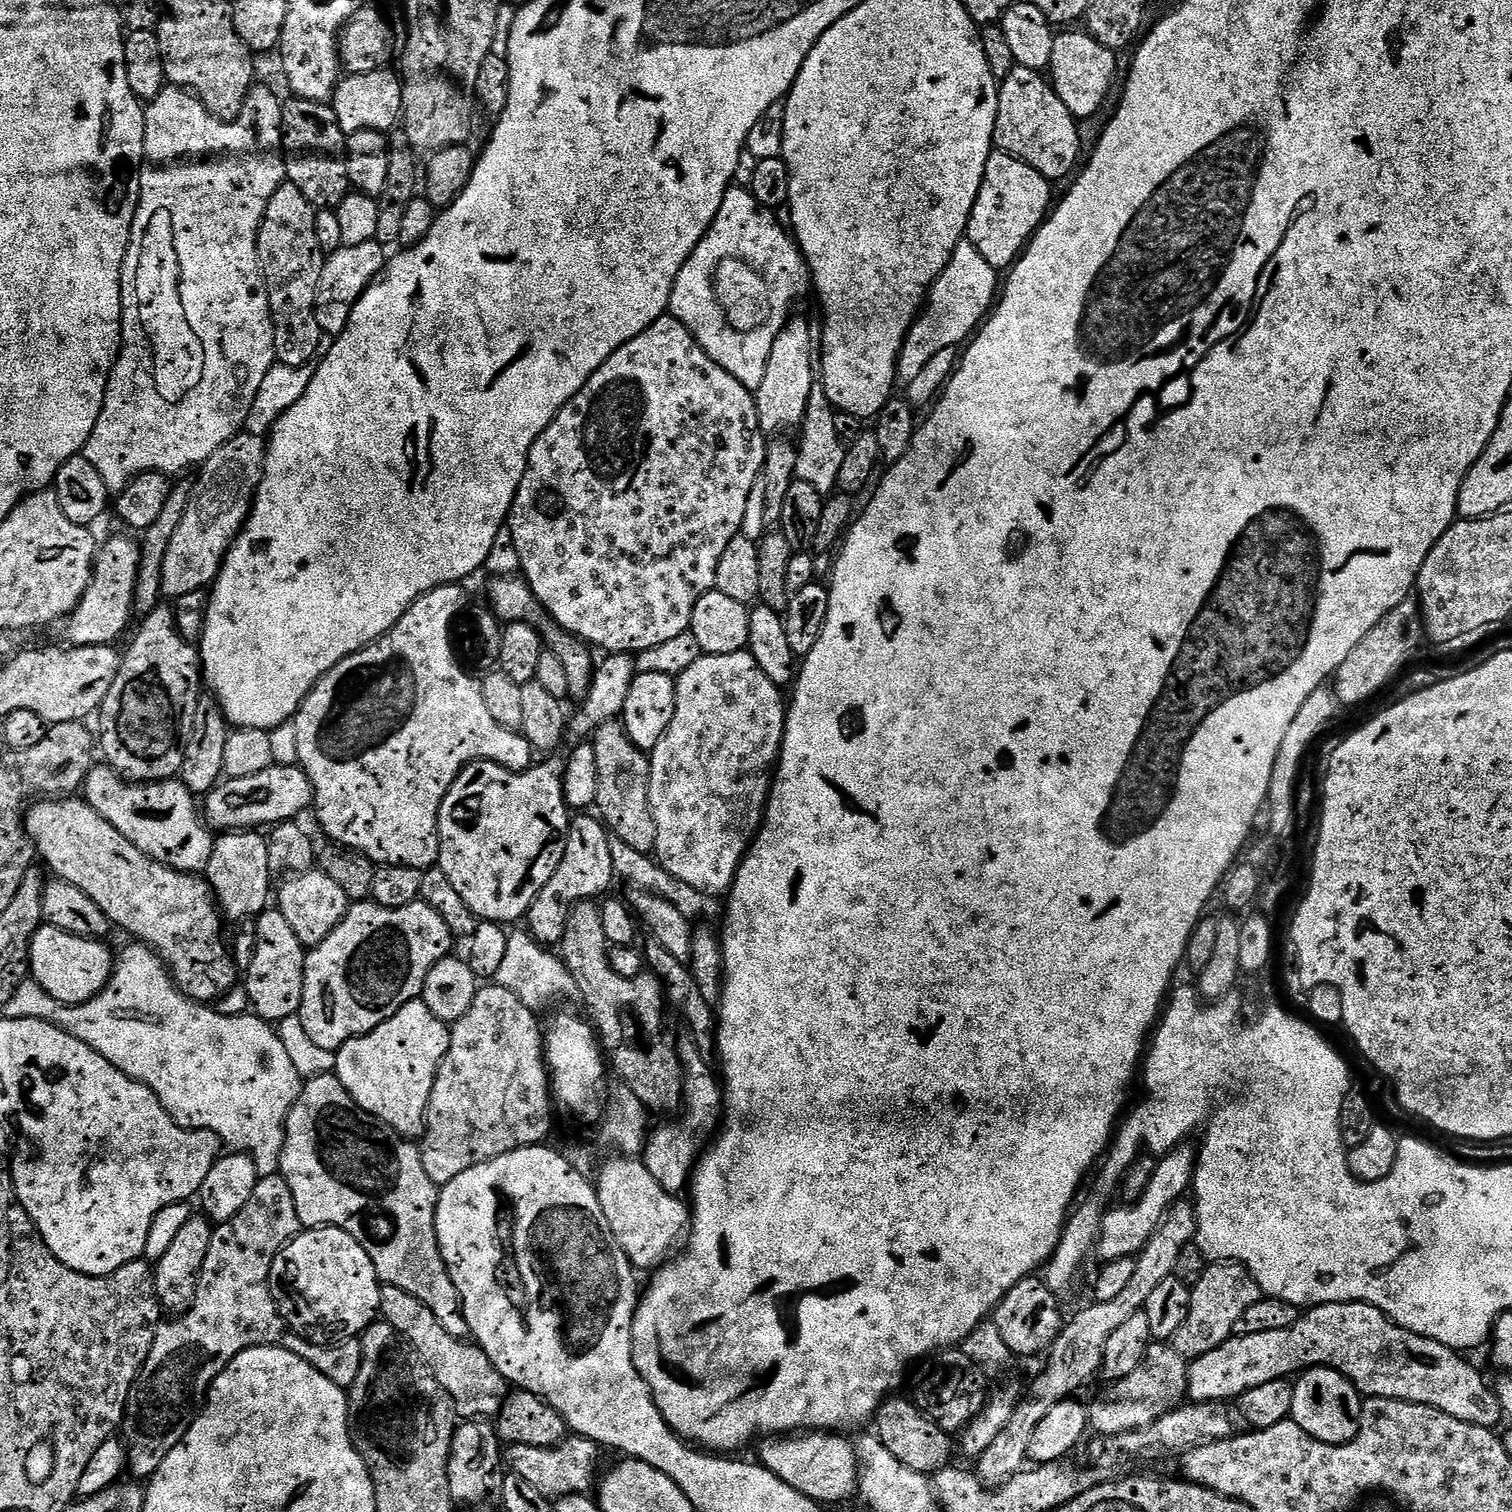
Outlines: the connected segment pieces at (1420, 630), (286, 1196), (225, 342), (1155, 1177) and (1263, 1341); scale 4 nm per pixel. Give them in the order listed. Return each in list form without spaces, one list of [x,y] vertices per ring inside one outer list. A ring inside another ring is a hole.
[[[1415,599],[1403,600],[1390,614],[1354,646],[1350,658],[1342,662],[1342,666],[1334,677],[1334,691],[1337,701],[1344,704],[1364,704],[1375,692],[1380,692],[1396,676],[1396,671],[1415,654],[1420,643],[1425,643],[1424,617],[1420,611],[1419,603]]]
[[[279,1174],[261,1176],[254,1186],[254,1194],[250,1194],[250,1202],[246,1202],[246,1206],[242,1206],[240,1213],[232,1220],[227,1220],[213,1231],[210,1254],[206,1254],[206,1262],[202,1266],[196,1301],[187,1312],[179,1318],[169,1319],[172,1320],[169,1324],[168,1321],[161,1323],[156,1331],[154,1346],[150,1350],[148,1361],[144,1363],[144,1370],[140,1374],[138,1387],[134,1392],[135,1403],[131,1405],[122,1425],[122,1436],[128,1449],[128,1468],[134,1475],[150,1478],[155,1474],[158,1466],[162,1466],[166,1454],[170,1454],[170,1450],[174,1450],[174,1446],[178,1446],[178,1442],[182,1442],[182,1438],[188,1433],[188,1427],[192,1425],[194,1419],[193,1413],[197,1411],[196,1396],[207,1397],[218,1374],[222,1374],[228,1363],[238,1358],[238,1354],[242,1354],[248,1348],[269,1346],[285,1348],[298,1354],[306,1363],[314,1365],[338,1387],[352,1389],[362,1370],[363,1343],[359,1339],[352,1338],[339,1346],[325,1346],[319,1342],[306,1340],[289,1329],[284,1319],[280,1317],[280,1309],[276,1306],[274,1288],[270,1283],[272,1267],[282,1249],[295,1236],[300,1235],[301,1231],[298,1210],[294,1206],[294,1194],[290,1194],[290,1186]]]
[[[257,83],[248,91],[248,97],[244,103],[244,108],[240,111],[240,117],[237,120],[220,120],[215,114],[204,104],[199,96],[192,95],[186,88],[178,88],[175,86],[166,86],[161,90],[153,100],[147,101],[144,110],[144,169],[140,172],[140,205],[136,211],[134,218],[134,226],[132,227],[132,241],[128,247],[128,253],[124,259],[122,266],[122,282],[120,283],[120,305],[122,306],[122,343],[120,346],[120,356],[116,359],[116,364],[112,367],[112,373],[108,379],[106,386],[106,394],[104,395],[104,405],[102,406],[102,414],[98,414],[98,422],[94,426],[94,430],[90,434],[90,438],[86,442],[82,455],[94,466],[94,470],[98,470],[98,474],[102,474],[102,478],[106,482],[109,493],[119,494],[124,491],[126,485],[130,481],[135,480],[137,476],[146,474],[147,472],[162,472],[165,474],[184,474],[193,468],[199,469],[214,454],[214,450],[218,450],[226,442],[233,440],[235,436],[241,435],[242,429],[248,423],[248,415],[254,406],[254,398],[258,398],[258,390],[262,390],[262,382],[266,379],[266,374],[270,374],[272,365],[277,363],[276,347],[274,346],[274,326],[272,325],[272,311],[270,310],[270,302],[268,301],[268,288],[264,284],[264,274],[260,270],[260,259],[258,258],[258,234],[260,233],[260,223],[264,221],[266,214],[266,206],[270,202],[270,198],[274,198],[274,190],[278,190],[286,182],[286,173],[284,171],[284,104],[279,100],[266,85]]]
[[[1185,1142],[1165,1155],[1168,1157],[1153,1170],[1144,1193],[1137,1198],[1133,1208],[1114,1209],[1113,1207],[1105,1213],[1098,1241],[1098,1255],[1100,1254],[1101,1261],[1121,1260],[1127,1256],[1135,1257],[1143,1252],[1145,1246],[1154,1238],[1169,1210],[1185,1195],[1184,1191],[1187,1188],[1189,1191],[1193,1187],[1198,1152],[1190,1145],[1191,1143]]]
[[[1346,1302],[1345,1304],[1320,1304],[1317,1308],[1307,1309],[1301,1315],[1298,1322],[1294,1322],[1294,1326],[1286,1326],[1286,1330],[1266,1330],[1266,1334],[1236,1334],[1231,1339],[1225,1341],[1224,1344],[1218,1346],[1211,1352],[1202,1354],[1201,1357],[1193,1359],[1188,1365],[1188,1396],[1193,1401],[1203,1402],[1206,1400],[1214,1400],[1217,1402],[1232,1402],[1239,1398],[1242,1394],[1246,1394],[1250,1390],[1254,1390],[1254,1386],[1262,1386],[1265,1382],[1274,1382],[1275,1380],[1288,1380],[1297,1374],[1306,1371],[1308,1368],[1329,1368],[1338,1374],[1345,1376],[1354,1387],[1360,1391],[1361,1397],[1371,1398],[1381,1396],[1382,1398],[1390,1398],[1391,1400],[1409,1400],[1411,1404],[1425,1404],[1431,1408],[1442,1410],[1446,1414],[1450,1414],[1450,1418],[1458,1418],[1462,1422],[1470,1422],[1474,1426],[1482,1426],[1483,1428],[1495,1429],[1496,1423],[1502,1420],[1502,1409],[1500,1400],[1496,1396],[1493,1385],[1484,1381],[1484,1376],[1471,1364],[1468,1360],[1463,1360],[1461,1353],[1454,1348],[1442,1346],[1442,1342],[1434,1342],[1430,1338],[1422,1338],[1418,1334],[1414,1334],[1410,1330],[1406,1330],[1402,1326],[1398,1326],[1391,1320],[1389,1316],[1382,1310],[1378,1310],[1369,1304],[1359,1304],[1358,1302]]]

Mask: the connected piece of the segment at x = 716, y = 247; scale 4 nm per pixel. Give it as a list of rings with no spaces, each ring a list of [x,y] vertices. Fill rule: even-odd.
[[[733,186],[728,189],[712,228],[704,236],[704,241],[694,250],[692,257],[686,262],[680,276],[676,279],[676,289],[672,292],[670,305],[671,315],[682,321],[686,330],[726,370],[726,374],[734,374],[742,386],[755,389],[762,386],[766,378],[766,368],[770,362],[770,354],[774,350],[774,342],[778,334],[787,327],[790,321],[788,307],[795,296],[800,296],[808,288],[810,267],[799,244],[790,235],[789,229],[779,224],[777,216],[771,209],[760,204],[749,189]],[[720,275],[720,300],[712,296],[704,296],[700,304],[695,304],[695,288],[704,288],[711,276]]]

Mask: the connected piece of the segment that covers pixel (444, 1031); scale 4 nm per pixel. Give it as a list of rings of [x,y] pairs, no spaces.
[[[423,999],[411,1000],[406,1002],[406,1006],[402,1006],[402,1010],[398,1010],[398,1014],[394,1014],[394,1018],[382,1022],[382,1026],[367,1032],[365,1036],[356,1036],[341,1046],[336,1052],[334,1074],[362,1110],[377,1116],[400,1136],[420,1138],[423,1137],[428,1122],[428,1103],[434,1090],[436,1075],[446,1058],[451,1041],[449,1025],[439,1020],[430,1006],[424,1004]]]

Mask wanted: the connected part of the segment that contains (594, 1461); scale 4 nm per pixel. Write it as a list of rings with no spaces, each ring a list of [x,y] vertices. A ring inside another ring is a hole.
[[[568,1434],[552,1448],[511,1445],[510,1468],[515,1475],[526,1478],[526,1482],[530,1482],[530,1486],[534,1486],[534,1490],[538,1490],[538,1494],[543,1496],[559,1498],[588,1494],[593,1491],[602,1472],[600,1455],[602,1455],[600,1445],[594,1443],[590,1438]]]

